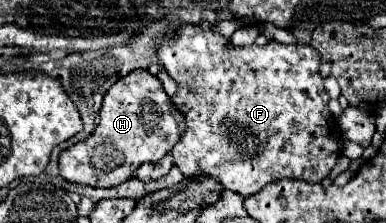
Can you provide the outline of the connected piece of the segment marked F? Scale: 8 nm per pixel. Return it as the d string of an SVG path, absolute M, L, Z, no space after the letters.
M181 24L177 28L169 26L165 30L165 34L153 38L153 44L155 44L155 54L159 58L159 64L169 72L171 78L175 78L179 82L179 92L177 92L177 96L173 96L173 104L185 116L187 128L185 128L185 134L181 136L179 144L175 144L175 148L173 148L173 164L183 172L183 176L189 178L193 174L207 174L211 178L217 178L225 188L235 190L239 194L247 194L247 196L259 192L267 182L275 182L275 180L281 180L281 178L289 178L289 180L301 178L305 182L317 184L325 176L329 176L329 172L333 170L337 158L341 154L341 130L339 130L333 114L327 108L329 96L323 88L323 78L319 74L319 54L313 46L303 44L303 42L289 44L289 46L279 44L279 42L267 42L265 46L251 44L251 46L245 46L245 48L237 48L227 38L223 38L219 34L213 34L209 28L193 26L193 24Z

